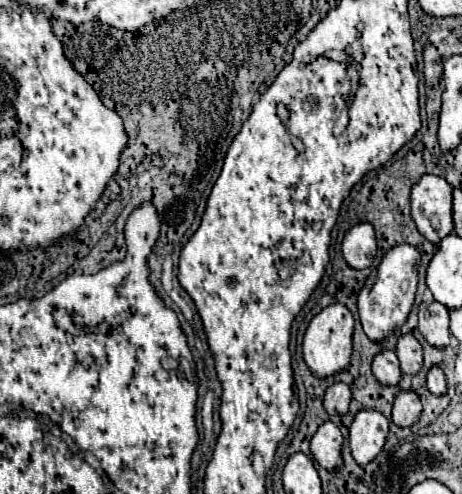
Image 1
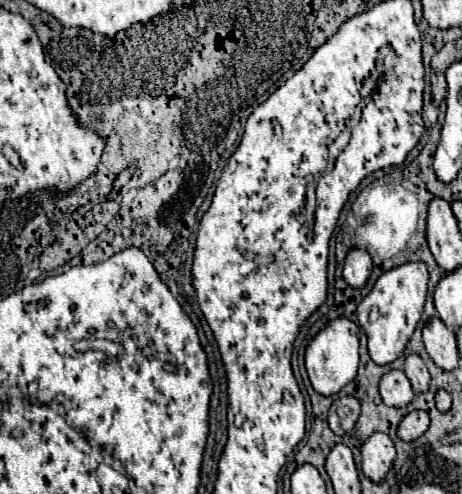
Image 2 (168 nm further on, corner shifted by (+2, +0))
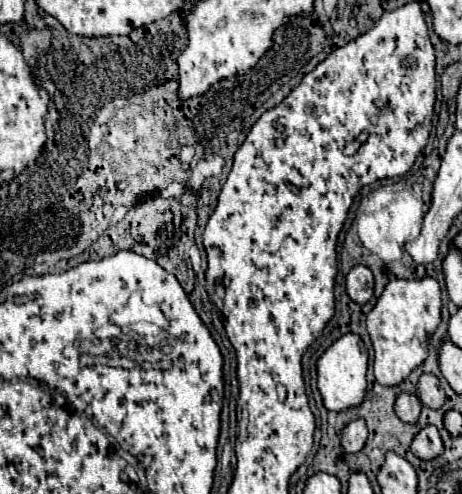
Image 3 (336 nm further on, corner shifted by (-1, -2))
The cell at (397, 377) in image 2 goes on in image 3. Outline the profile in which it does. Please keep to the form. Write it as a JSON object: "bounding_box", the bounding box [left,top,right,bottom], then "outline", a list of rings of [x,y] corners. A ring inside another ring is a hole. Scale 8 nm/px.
{"bounding_box":[394,393,420,425],"outline":[[[402,393],[394,405],[396,409],[396,415],[404,421],[404,423],[410,423],[410,425],[416,425],[418,423],[418,417],[420,417],[420,401],[418,397],[414,395],[408,395],[408,393]]]}

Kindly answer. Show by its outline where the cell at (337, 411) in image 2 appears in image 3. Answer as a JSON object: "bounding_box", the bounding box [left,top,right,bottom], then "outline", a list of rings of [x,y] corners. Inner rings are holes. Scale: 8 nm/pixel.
{"bounding_box":[342,419,368,453],"outline":[[[356,419],[352,423],[348,423],[342,431],[342,447],[346,453],[358,453],[362,451],[362,447],[366,445],[366,437],[368,437],[368,429],[366,423],[362,419]]]}

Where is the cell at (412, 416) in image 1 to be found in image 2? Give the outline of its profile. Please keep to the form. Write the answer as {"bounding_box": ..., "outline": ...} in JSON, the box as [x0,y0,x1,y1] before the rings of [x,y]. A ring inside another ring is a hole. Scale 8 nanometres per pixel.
{"bounding_box":[397,411,429,441],"outline":[[[411,411],[401,419],[401,423],[397,427],[397,435],[403,441],[413,441],[419,435],[423,435],[427,431],[427,427],[429,427],[429,415],[425,411]]]}

